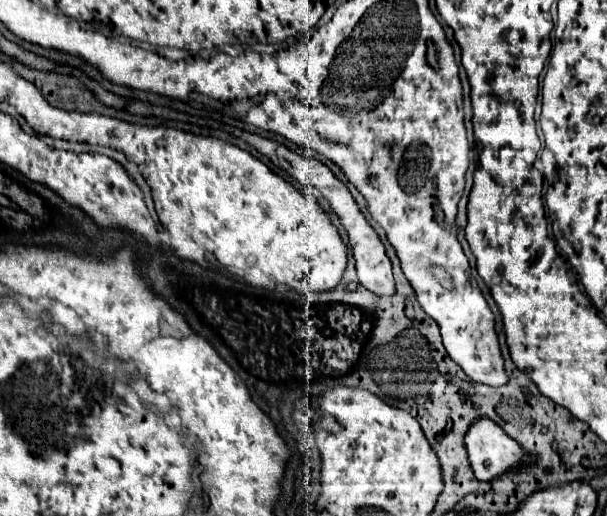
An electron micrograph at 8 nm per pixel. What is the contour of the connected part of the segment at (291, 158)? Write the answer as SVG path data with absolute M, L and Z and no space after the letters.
M235 131L237 137L241 137L243 141L247 141L251 147L255 147L259 153L263 153L273 165L281 167L289 177L293 177L297 183L301 183L303 187L305 185L313 185L321 191L321 195L327 199L327 203L331 205L331 209L337 213L341 225L345 227L347 231L347 237L349 237L349 243L351 243L351 249L353 249L353 257L355 257L355 267L357 267L357 277L359 277L359 283L363 287L367 287L369 291L373 291L375 295L393 295L395 291L395 283L393 283L393 273L391 273L391 261L389 257L385 255L385 247L379 239L379 235L373 231L373 227L367 223L367 219L363 217L363 213L359 211L357 203L353 201L351 193L347 191L347 187L331 173L329 167L325 167L321 161L313 159L313 157L303 157L299 153L293 153L291 149L287 149L285 145L277 143L277 141L271 141L267 137L261 137L261 135L253 135L253 133L247 133L247 131Z

